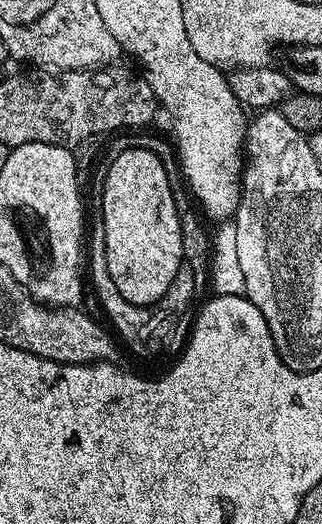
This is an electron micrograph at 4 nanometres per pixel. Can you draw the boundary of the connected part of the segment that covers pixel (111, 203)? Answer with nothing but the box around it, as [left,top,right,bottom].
[100,147,184,304]

